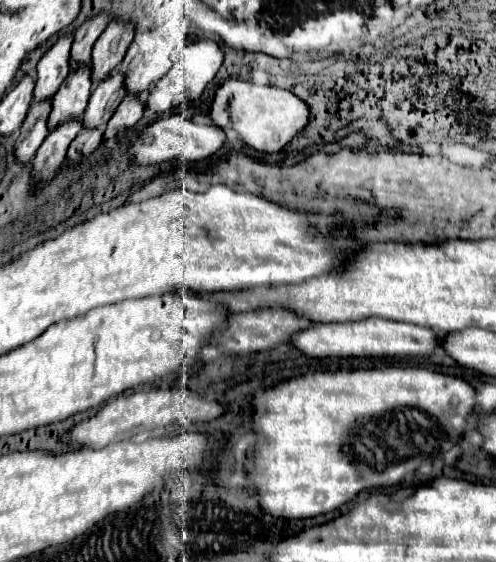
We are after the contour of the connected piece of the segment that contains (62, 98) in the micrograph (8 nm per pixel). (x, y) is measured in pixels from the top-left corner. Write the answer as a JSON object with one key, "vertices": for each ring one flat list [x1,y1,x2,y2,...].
{"vertices":[[76,66,62,82,62,88,54,94,54,108,48,118,48,128,56,128,62,120,82,116,92,92,92,70,90,66]]}

